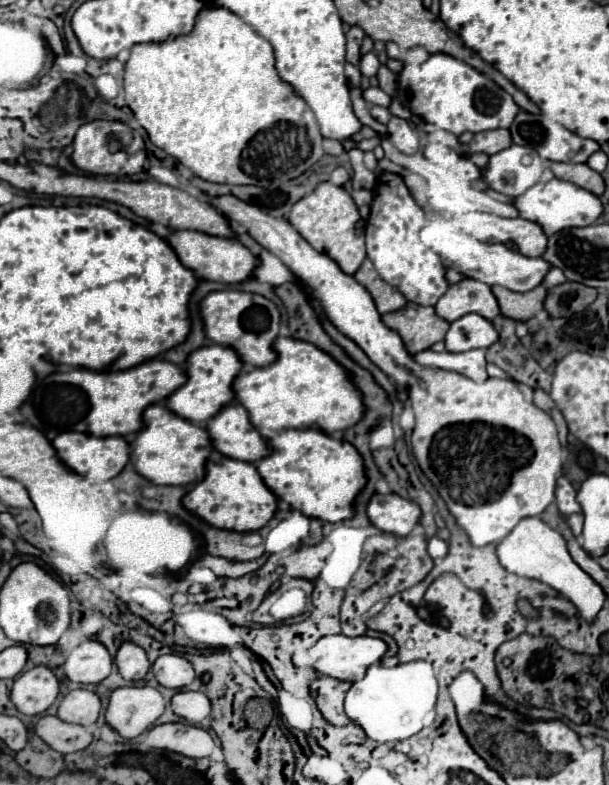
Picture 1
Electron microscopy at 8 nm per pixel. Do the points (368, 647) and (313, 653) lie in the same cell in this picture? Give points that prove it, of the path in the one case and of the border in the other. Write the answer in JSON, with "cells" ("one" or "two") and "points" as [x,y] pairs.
{"cells":"one","points":[[341,652]]}

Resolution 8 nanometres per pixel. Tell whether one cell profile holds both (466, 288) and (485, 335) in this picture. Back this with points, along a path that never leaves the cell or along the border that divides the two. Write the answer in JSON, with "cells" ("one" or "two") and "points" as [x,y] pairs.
{"cells":"two","points":[[450,323],[471,313],[479,314],[486,318],[486,320],[495,322]]}

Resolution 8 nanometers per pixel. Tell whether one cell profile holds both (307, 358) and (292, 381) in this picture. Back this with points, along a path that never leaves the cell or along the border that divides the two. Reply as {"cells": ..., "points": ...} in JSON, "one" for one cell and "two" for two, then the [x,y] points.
{"cells":"one","points":[[306,373]]}

